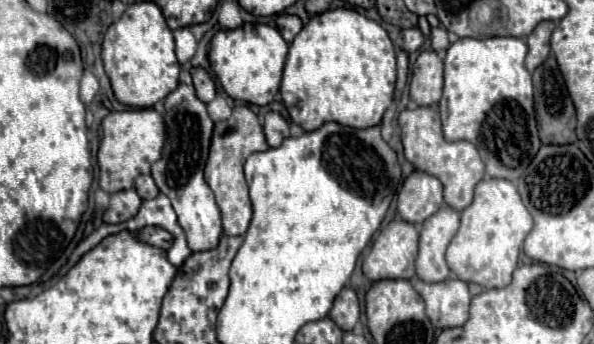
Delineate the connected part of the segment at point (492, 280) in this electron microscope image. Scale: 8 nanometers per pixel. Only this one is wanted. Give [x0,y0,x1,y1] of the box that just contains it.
[447,179,533,289]

